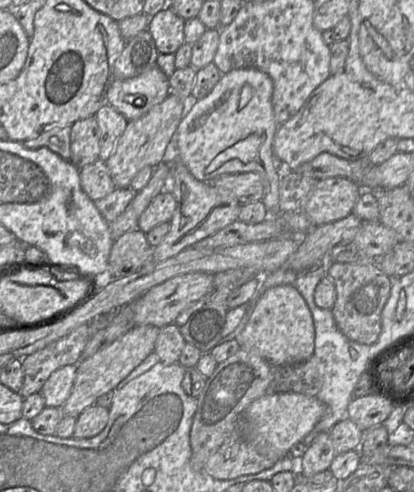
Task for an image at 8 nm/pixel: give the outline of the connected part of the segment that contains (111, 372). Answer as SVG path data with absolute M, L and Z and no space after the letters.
M152 325L133 326L123 336L100 349L93 356L81 360L77 365L77 374L69 398L61 407L62 415L78 417L96 400L115 389L137 366L152 352L160 329Z

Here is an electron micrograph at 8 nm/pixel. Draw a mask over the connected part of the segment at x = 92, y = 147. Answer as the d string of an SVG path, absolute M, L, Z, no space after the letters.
M95 116L78 120L71 125L70 146L70 162L78 169L99 159L100 129Z

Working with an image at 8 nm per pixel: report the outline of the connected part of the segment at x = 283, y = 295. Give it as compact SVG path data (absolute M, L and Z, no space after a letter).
M292 284L263 290L256 297L245 328L235 340L240 349L255 352L274 365L293 365L307 361L314 354L315 348L315 327L311 311Z

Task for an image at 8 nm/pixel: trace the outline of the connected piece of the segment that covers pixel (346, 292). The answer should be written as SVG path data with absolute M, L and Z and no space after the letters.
M332 263L327 266L336 289L336 301L332 313L338 329L351 341L371 345L381 333L381 314L390 296L393 279L387 276L377 264L357 265Z

